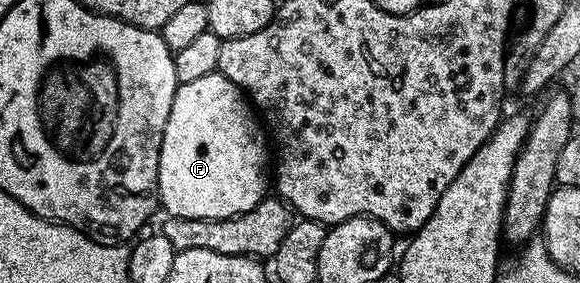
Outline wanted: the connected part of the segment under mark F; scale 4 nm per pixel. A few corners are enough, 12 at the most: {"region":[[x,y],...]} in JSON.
{"region":[[219,71],[175,89],[167,216],[233,218],[269,192],[269,136]]}

